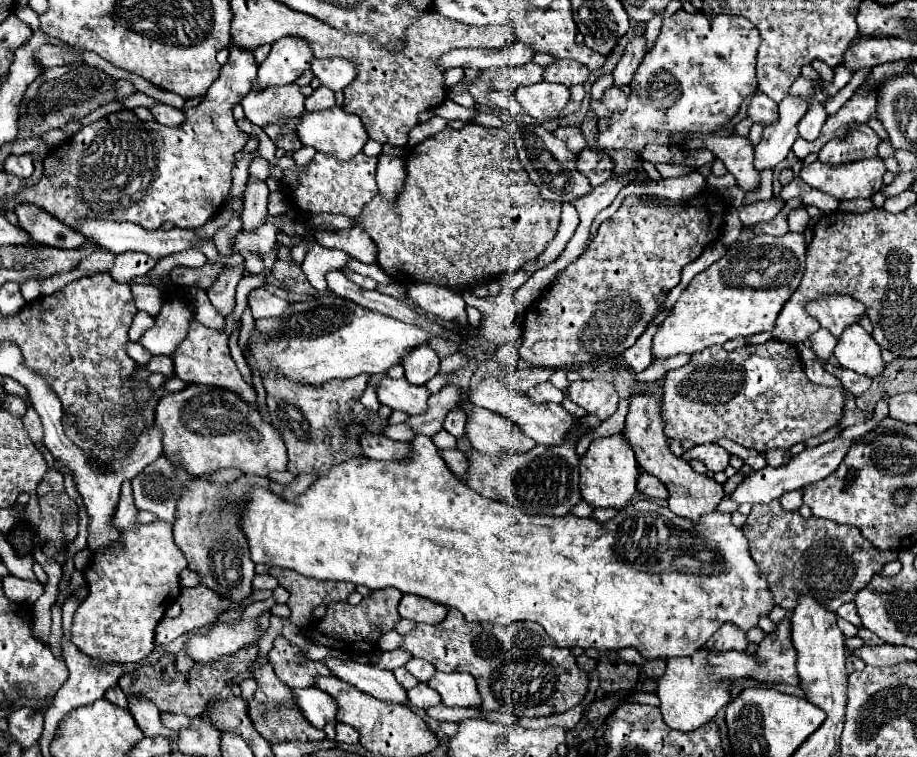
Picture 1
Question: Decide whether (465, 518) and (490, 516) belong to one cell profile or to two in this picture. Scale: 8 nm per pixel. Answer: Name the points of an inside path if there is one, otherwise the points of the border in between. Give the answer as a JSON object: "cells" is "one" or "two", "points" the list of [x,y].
{"cells":"one","points":[[487,519]]}

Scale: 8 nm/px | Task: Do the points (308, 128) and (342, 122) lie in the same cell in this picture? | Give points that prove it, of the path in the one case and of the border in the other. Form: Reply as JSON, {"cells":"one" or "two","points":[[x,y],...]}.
{"cells":"one","points":[[325,121]]}

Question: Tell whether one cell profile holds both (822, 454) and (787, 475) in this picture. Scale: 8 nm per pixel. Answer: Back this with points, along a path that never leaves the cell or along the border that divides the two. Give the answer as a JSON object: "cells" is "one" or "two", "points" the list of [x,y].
{"cells":"one","points":[[804,461]]}

